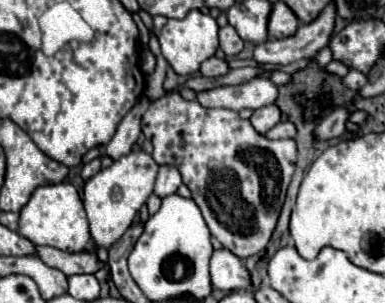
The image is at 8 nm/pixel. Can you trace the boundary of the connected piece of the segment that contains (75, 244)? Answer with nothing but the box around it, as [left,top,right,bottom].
[19,182,91,252]

